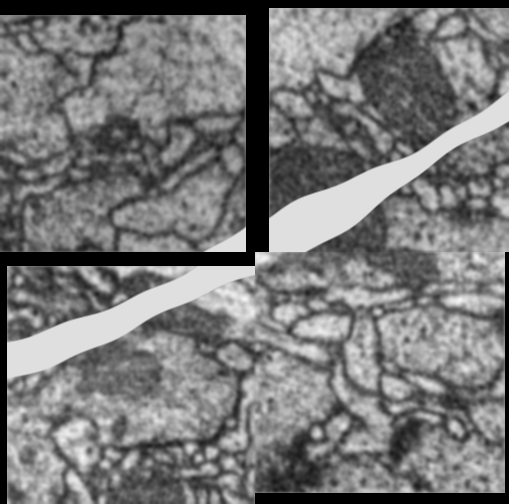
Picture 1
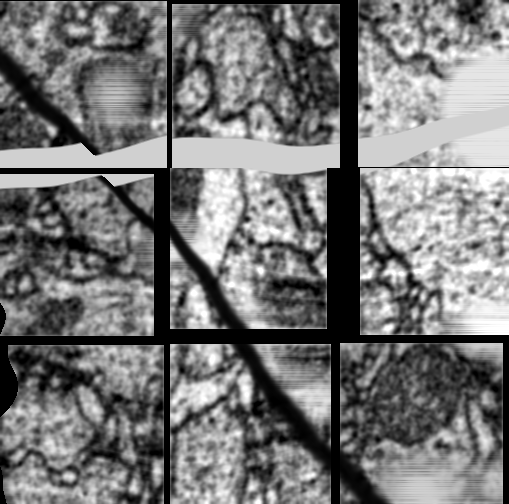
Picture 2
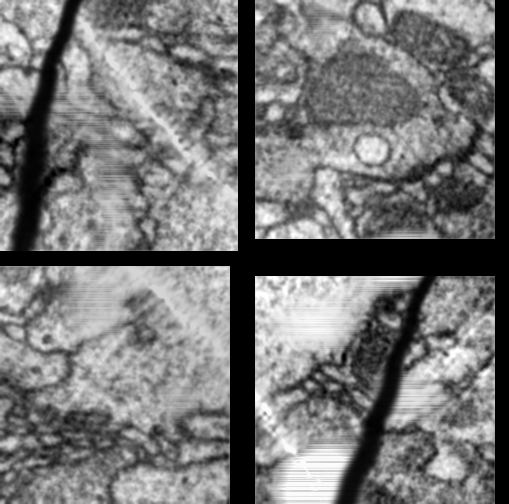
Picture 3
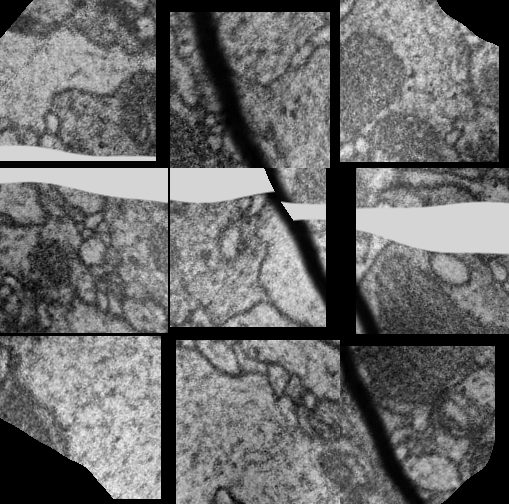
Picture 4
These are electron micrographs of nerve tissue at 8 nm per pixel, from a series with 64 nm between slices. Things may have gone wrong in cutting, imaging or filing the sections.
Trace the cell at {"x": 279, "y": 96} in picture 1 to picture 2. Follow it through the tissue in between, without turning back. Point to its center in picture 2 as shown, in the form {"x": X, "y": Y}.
{"x": 392, "y": 272}

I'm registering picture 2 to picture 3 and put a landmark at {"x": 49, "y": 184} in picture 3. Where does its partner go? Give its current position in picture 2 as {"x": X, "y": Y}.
{"x": 81, "y": 384}

